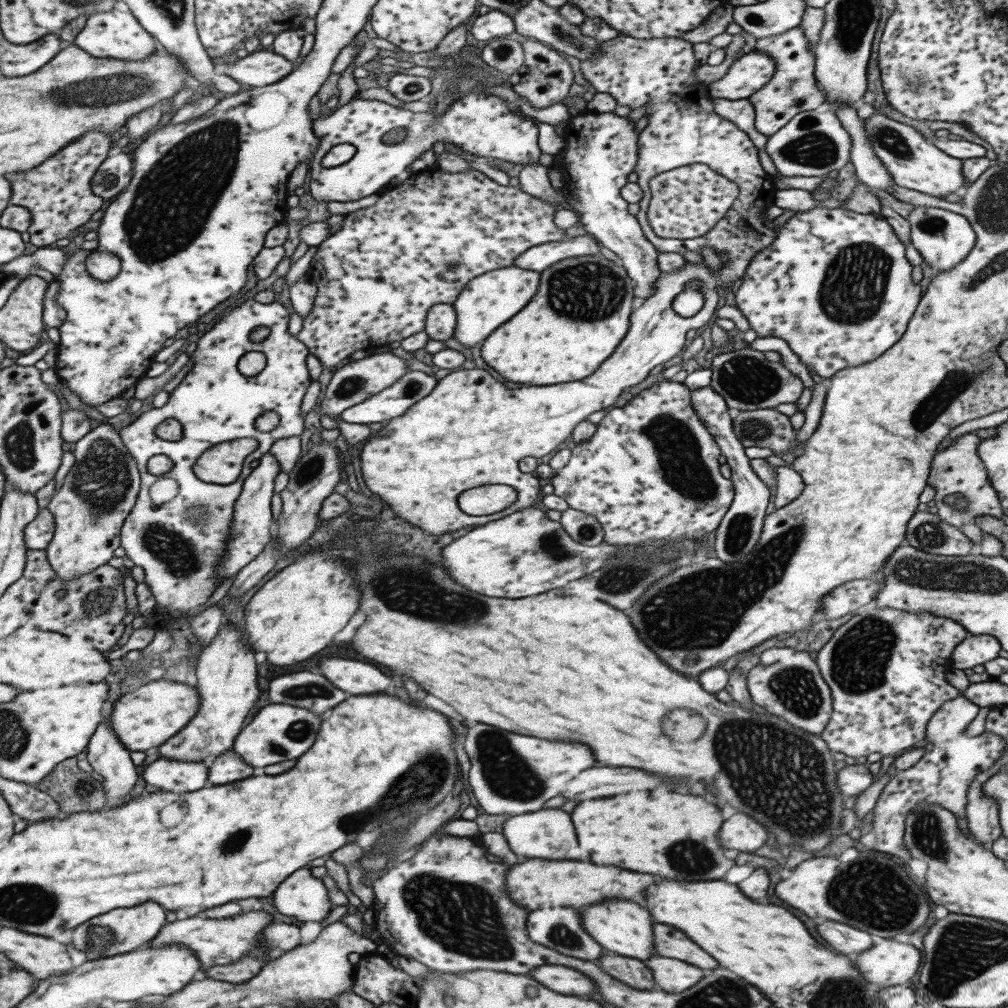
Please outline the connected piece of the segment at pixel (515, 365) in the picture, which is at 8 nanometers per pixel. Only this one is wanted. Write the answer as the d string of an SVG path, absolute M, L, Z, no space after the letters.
M601 254L559 260L539 273L537 292L527 304L483 340L480 356L509 382L549 386L581 380L599 368L625 336L633 289L625 269Z

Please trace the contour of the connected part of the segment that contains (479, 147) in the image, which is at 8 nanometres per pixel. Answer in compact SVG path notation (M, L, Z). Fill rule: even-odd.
M467 93L459 97L449 105L441 116L433 116L432 106L421 112L411 112L403 108L393 107L379 100L351 97L351 99L339 108L327 113L327 109L320 112L318 118L312 120L312 133L320 138L314 155L309 161L309 192L315 202L351 202L359 200L363 196L375 194L379 188L383 188L397 172L408 168L411 163L425 150L431 149L434 142L441 140L443 143L451 143L469 154L479 158L487 159L489 156L511 164L535 164L539 158L537 147L537 127L533 121L522 119L521 115L513 115L505 106L504 100L489 95L489 93ZM336 144L351 144L355 147L352 158L331 168L321 167L321 158Z

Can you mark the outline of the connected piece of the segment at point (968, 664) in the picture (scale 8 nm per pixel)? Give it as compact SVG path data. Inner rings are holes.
M968 634L962 642L959 642L953 651L950 659L952 668L965 670L973 668L977 664L989 662L997 658L997 652L1001 650L1001 645L997 640L988 634Z

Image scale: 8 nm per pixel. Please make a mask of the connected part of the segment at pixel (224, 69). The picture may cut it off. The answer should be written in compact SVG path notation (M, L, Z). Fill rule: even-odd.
M261 49L248 53L227 66L219 66L219 70L234 81L256 89L277 82L294 70L294 67L295 63L284 56Z

